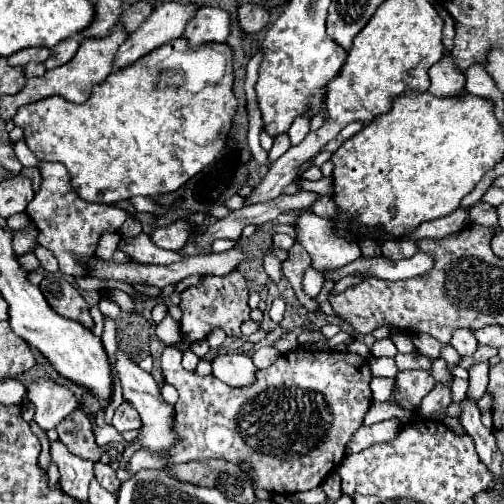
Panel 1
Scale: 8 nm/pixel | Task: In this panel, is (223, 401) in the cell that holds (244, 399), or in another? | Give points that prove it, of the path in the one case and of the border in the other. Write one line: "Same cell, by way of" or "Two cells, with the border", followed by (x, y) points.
Same cell, by way of (223, 404)

